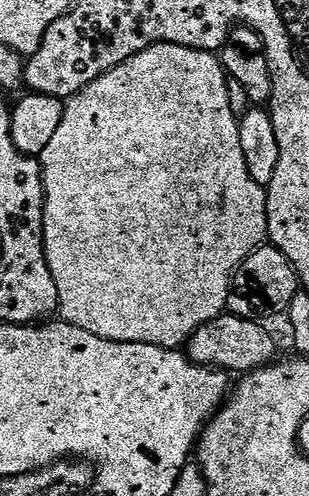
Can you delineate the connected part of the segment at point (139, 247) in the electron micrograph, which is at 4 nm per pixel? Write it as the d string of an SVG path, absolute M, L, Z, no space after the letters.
M158 42L130 56L130 60L118 64L64 102L62 124L58 124L58 132L54 132L50 144L38 156L44 181L44 251L50 276L58 284L58 314L63 321L106 340L154 344L174 350L183 347L202 324L210 324L210 320L229 309L236 271L259 246L265 245L268 236L268 192L254 184L250 172L246 172L242 140L238 140L240 120L230 112L229 81L213 51Z

